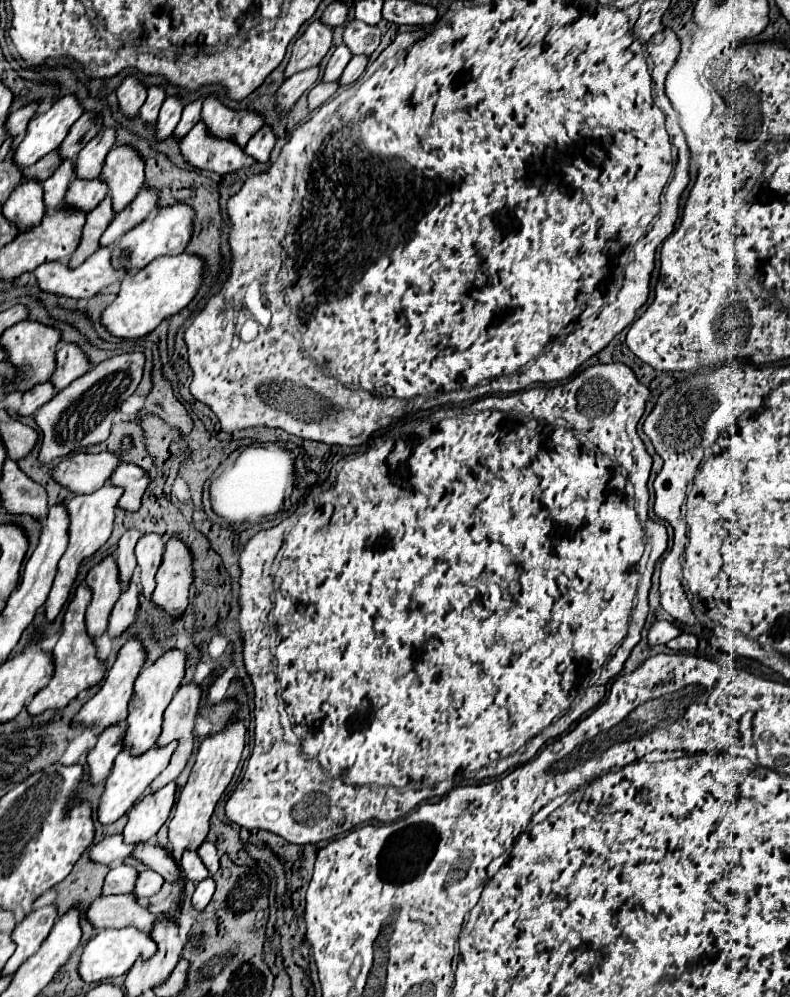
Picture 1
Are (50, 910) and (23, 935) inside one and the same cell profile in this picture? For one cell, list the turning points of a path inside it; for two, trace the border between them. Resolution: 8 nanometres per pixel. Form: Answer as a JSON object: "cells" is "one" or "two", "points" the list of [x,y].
{"cells":"one","points":[[33,922]]}

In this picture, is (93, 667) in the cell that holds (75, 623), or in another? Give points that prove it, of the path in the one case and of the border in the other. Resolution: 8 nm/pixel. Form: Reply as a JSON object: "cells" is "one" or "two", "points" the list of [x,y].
{"cells":"one","points":[[86,666]]}

